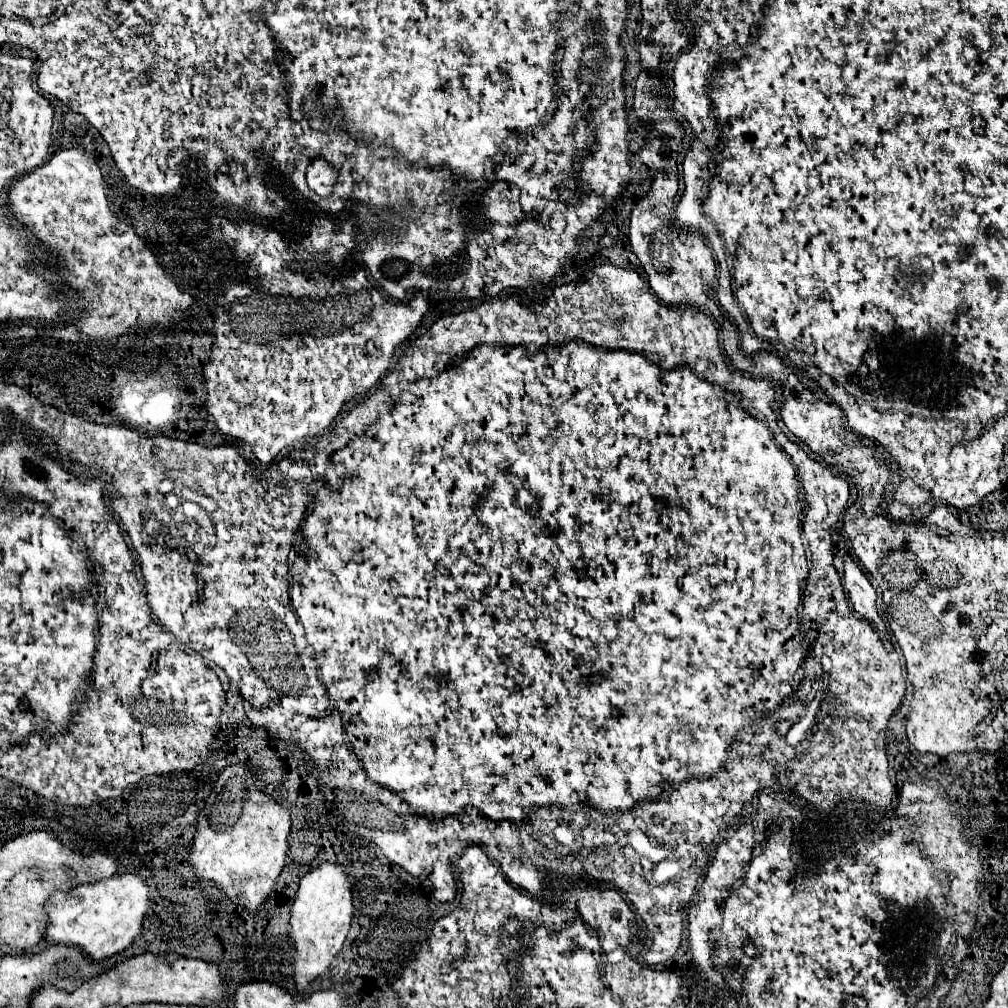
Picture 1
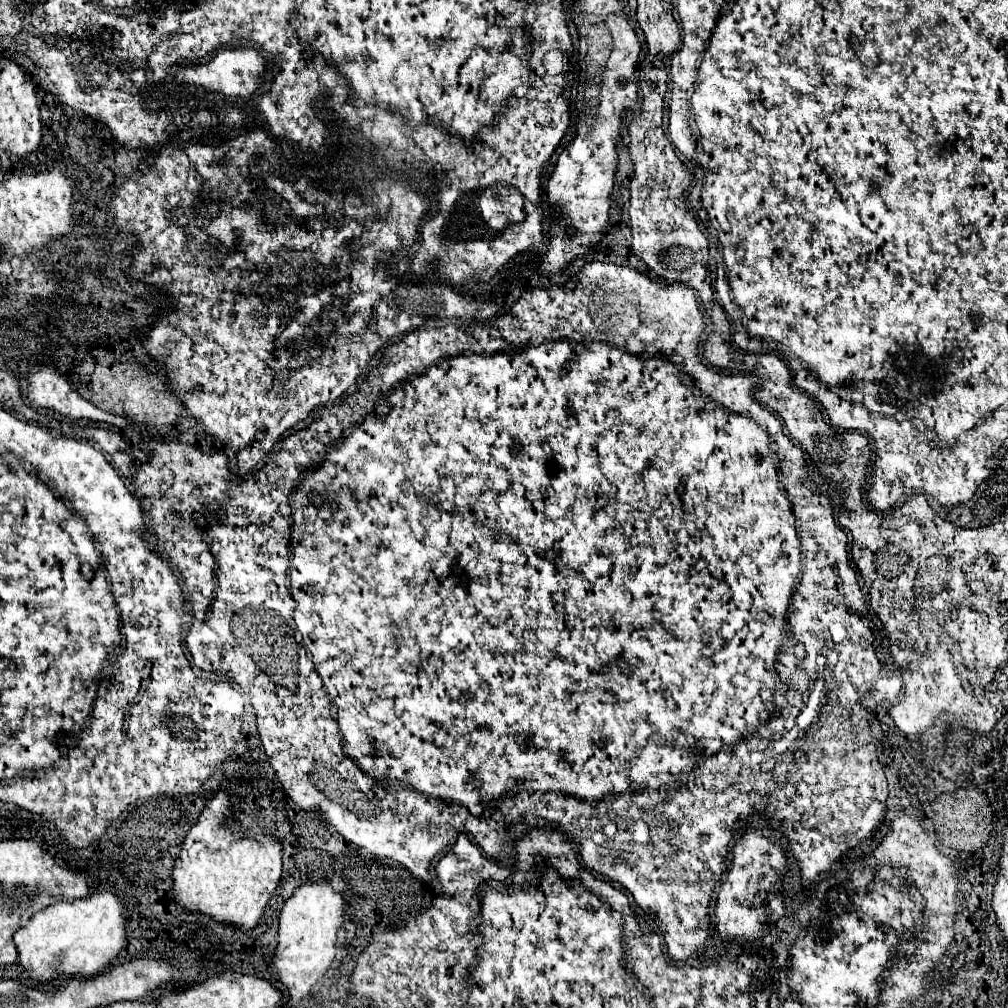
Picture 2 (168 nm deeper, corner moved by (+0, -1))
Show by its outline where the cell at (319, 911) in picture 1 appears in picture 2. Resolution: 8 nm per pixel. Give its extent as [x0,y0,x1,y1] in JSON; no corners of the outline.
[275,881,343,1005]

